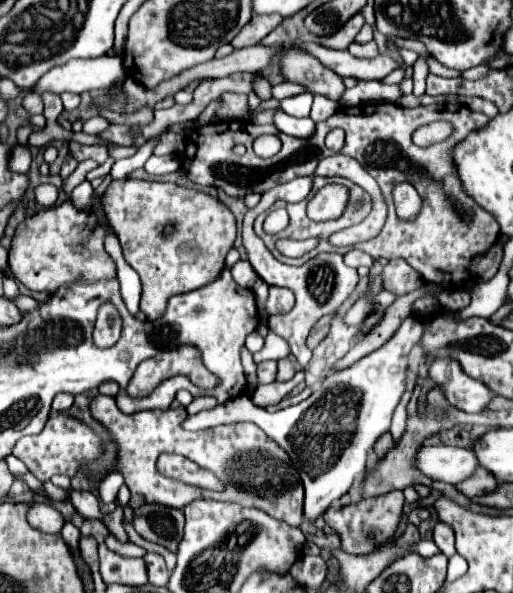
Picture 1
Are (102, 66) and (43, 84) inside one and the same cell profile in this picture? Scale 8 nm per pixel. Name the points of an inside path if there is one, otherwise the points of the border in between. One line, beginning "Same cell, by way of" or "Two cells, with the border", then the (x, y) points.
Same cell, by way of (73, 79)

